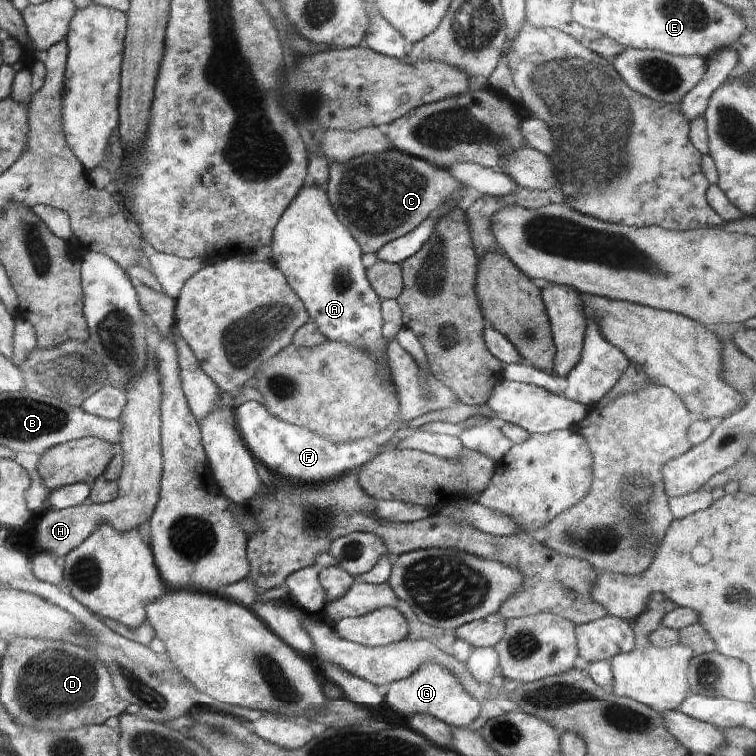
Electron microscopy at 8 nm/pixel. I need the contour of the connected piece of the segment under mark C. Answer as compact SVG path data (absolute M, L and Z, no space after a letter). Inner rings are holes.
M393 147L378 154L350 158L344 164L332 162L329 167L325 190L330 204L336 218L350 230L364 254L376 253L390 241L412 232L440 210L450 196L461 199L469 193L469 188L452 178L446 169L437 168L422 158L406 156Z

